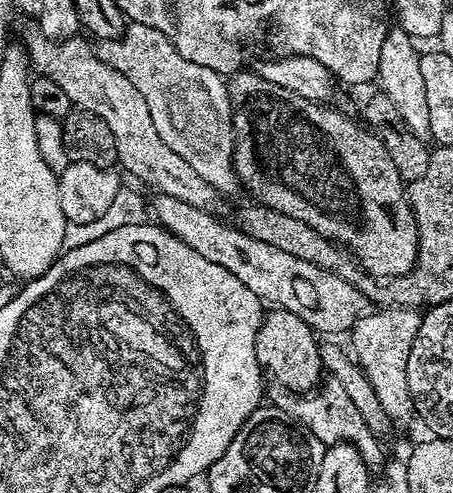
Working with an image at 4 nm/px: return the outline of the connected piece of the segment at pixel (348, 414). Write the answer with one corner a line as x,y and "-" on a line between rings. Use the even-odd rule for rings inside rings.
333,379
325,380
307,395
289,393
288,390
279,387
273,390
271,404
277,409
286,411
286,415
290,415
302,427
309,429
325,447
341,443
353,445
372,471
376,471
380,464
381,466
385,464
384,453
380,450
381,438
370,431
365,420
362,419
361,412
354,407
353,400
346,395
341,383

